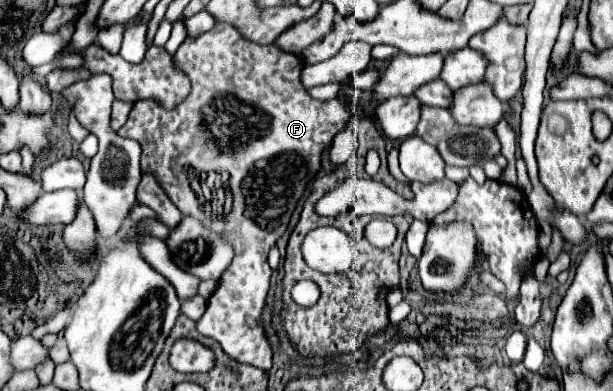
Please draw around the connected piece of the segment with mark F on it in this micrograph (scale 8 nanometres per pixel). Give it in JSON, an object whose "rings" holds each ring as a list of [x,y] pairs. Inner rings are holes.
{"rings":[[[215,23],[215,27],[199,35],[199,39],[187,37],[175,53],[175,65],[191,79],[191,93],[185,101],[171,111],[165,111],[153,101],[135,101],[127,123],[119,129],[119,135],[139,141],[143,149],[141,171],[151,171],[157,177],[183,215],[193,215],[213,231],[223,231],[233,241],[235,259],[221,275],[215,293],[209,297],[207,309],[197,321],[197,331],[215,339],[237,363],[269,371],[273,367],[273,347],[261,325],[261,313],[271,283],[267,255],[285,233],[307,183],[321,169],[323,151],[331,145],[333,135],[347,127],[347,119],[353,119],[355,107],[351,107],[351,101],[355,101],[357,89],[347,85],[347,93],[343,97],[329,101],[313,99],[301,83],[305,65],[297,55],[287,53],[277,45],[251,43],[229,23]],[[199,195],[231,195],[233,203],[225,213],[225,205],[213,205],[213,201]]]}

